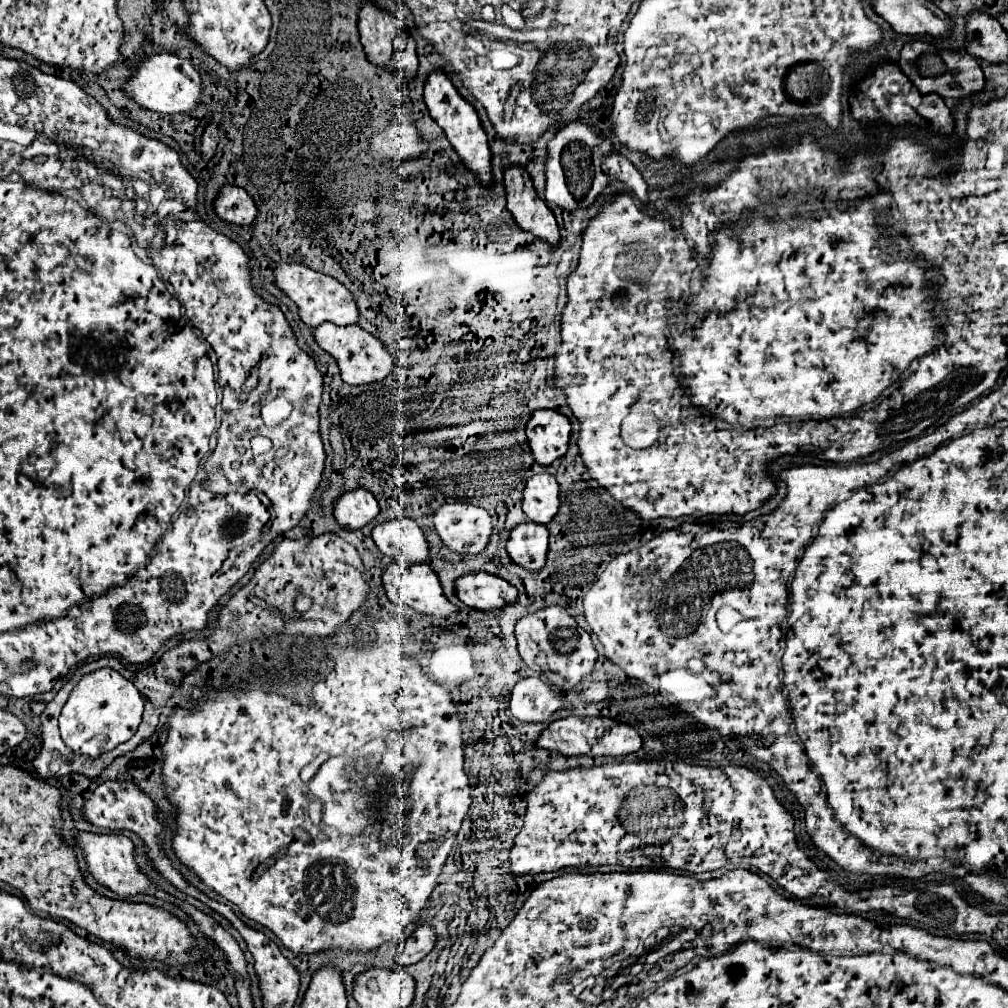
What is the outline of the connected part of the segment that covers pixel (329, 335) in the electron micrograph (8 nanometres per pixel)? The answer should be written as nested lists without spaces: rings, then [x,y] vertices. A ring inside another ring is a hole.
[[[323,323],[313,331],[313,335],[315,335],[317,343],[321,345],[321,349],[325,349],[327,353],[331,353],[337,359],[341,377],[349,385],[365,385],[365,383],[373,383],[373,381],[381,381],[395,371],[395,355],[385,347],[385,343],[381,339],[377,339],[369,331],[365,331],[361,325],[337,327],[333,323]]]

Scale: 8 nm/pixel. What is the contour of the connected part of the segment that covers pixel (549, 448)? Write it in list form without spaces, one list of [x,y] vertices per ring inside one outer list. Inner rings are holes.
[[[537,409],[527,423],[527,439],[533,459],[539,465],[551,465],[569,449],[571,423],[565,415],[553,409]]]

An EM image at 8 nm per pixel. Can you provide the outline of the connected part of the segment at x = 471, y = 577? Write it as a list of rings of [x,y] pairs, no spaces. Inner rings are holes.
[[[483,571],[459,577],[455,581],[455,593],[467,607],[485,613],[513,605],[519,599],[517,589],[511,583]]]

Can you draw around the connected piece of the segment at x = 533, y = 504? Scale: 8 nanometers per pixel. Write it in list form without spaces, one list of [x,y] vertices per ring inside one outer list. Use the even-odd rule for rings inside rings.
[[[551,473],[533,475],[523,491],[523,511],[535,521],[547,525],[559,511],[559,483]]]

